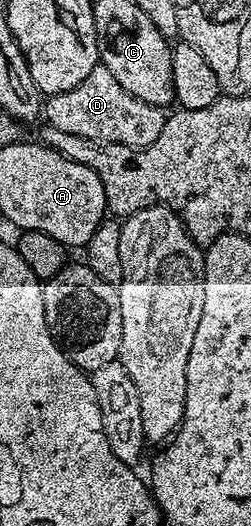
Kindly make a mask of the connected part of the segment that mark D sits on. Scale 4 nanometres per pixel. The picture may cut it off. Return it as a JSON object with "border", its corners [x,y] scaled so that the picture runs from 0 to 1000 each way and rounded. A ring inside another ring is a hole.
{"border":[[[402,125],[375,129],[367,141],[319,156],[319,163],[203,183],[175,198],[175,228],[195,241],[402,274],[490,274],[530,281],[606,278],[606,270],[637,262],[661,224],[665,215],[649,207],[566,194],[494,171],[494,163],[462,156],[446,133]]]}

